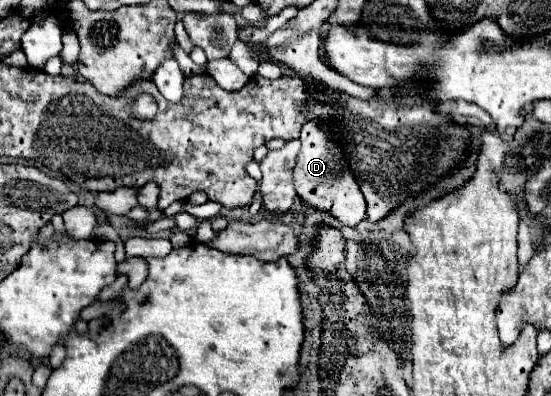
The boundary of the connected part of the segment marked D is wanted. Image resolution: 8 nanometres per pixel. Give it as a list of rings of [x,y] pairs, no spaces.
[[[308,122],[302,126],[302,148],[296,156],[294,168],[296,192],[308,206],[332,214],[342,226],[356,226],[366,218],[366,202],[352,172],[348,170],[342,148],[326,138],[326,130],[326,126],[318,126],[316,122]]]

